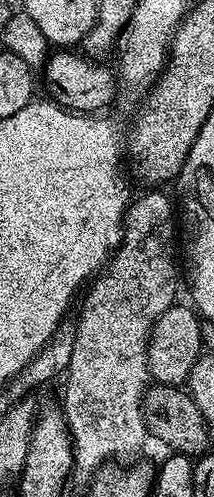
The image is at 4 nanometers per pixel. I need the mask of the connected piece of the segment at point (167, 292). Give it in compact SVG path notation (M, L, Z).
M153 191L151 193L147 193L143 196L141 196L138 200L137 198L130 204L129 210L125 212L125 222L123 224L123 230L121 232L121 243L117 247L117 250L113 252L110 260L108 263L105 264L103 270L88 284L87 290L84 292L83 298L80 300L81 303L81 309L79 308L79 314L77 316L77 323L78 323L78 332L75 333L75 345L72 350L71 354L71 361L69 362L68 368L63 376L63 382L65 382L65 403L63 402L63 410L65 412L65 424L69 426L69 437L73 441L73 462L75 464L76 470L79 472L82 471L83 474L86 475L86 477L92 476L94 472L96 472L98 469L106 466L110 461L121 461L121 458L124 457L124 455L133 455L136 453L137 450L141 447L141 442L144 441L144 439L147 439L147 428L145 426L145 409L144 409L144 402L145 402L145 392L149 390L151 386L151 376L149 374L149 336L153 330L154 323L157 322L158 319L161 318L161 315L163 312L165 312L168 307L174 306L175 300L173 299L177 295L177 247L179 251L179 227L177 224L177 227L175 224L173 224L173 211L175 215L175 207L173 204L173 207L171 205L170 199L163 193L159 193L157 191Z

